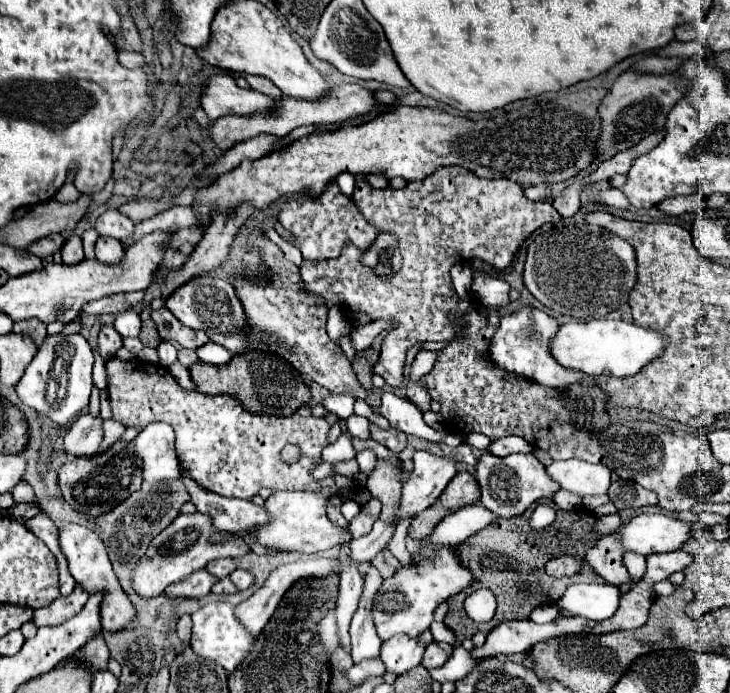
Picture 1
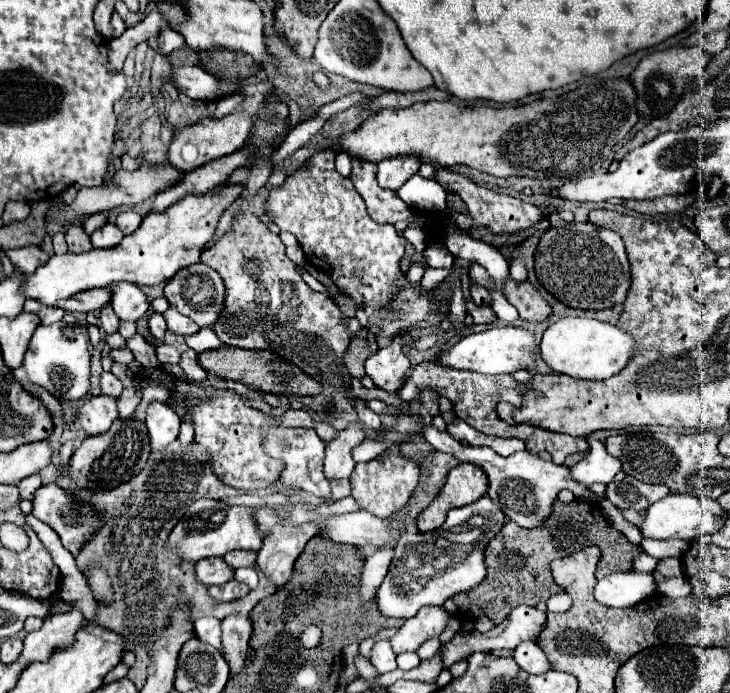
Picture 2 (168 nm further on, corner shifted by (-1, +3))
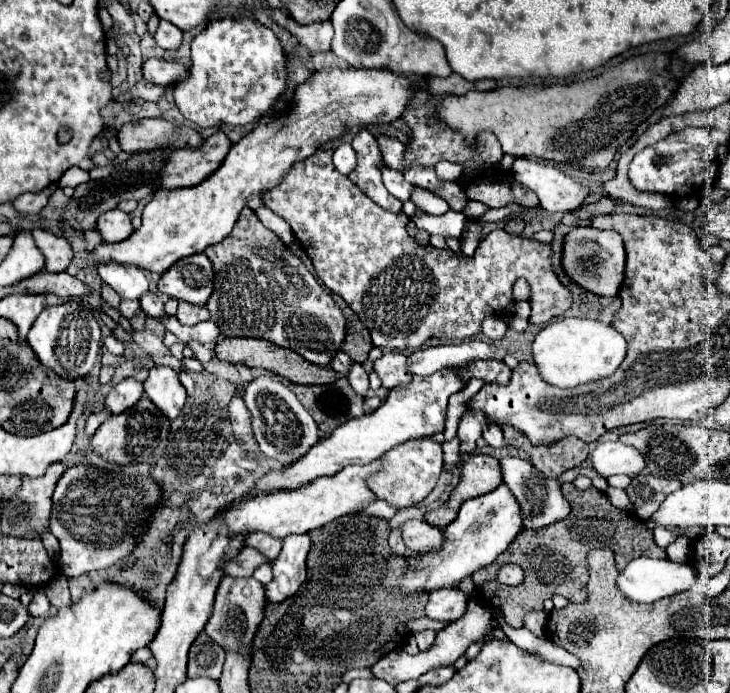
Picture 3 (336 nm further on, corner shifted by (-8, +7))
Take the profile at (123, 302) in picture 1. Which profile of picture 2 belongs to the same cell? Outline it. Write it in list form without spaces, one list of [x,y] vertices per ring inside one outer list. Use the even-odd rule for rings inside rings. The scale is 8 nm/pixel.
[[[90,288],[78,292],[78,296],[72,296],[70,300],[60,302],[60,308],[68,312],[92,312],[100,310],[106,304],[110,304],[110,292],[106,288]]]

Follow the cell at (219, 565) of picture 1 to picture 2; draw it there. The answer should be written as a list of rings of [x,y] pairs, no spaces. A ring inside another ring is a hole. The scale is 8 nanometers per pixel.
[[[232,550],[224,556],[226,564],[232,568],[242,568],[242,566],[254,566],[256,564],[256,552],[250,550]]]

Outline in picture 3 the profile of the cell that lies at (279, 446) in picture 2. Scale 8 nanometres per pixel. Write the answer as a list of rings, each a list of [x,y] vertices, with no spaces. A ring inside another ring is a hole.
[[[267,376],[255,378],[247,384],[243,400],[253,416],[253,432],[261,452],[269,458],[279,460],[283,466],[297,462],[301,456],[305,456],[305,452],[309,452],[309,448],[313,448],[321,440],[315,420],[283,382]]]

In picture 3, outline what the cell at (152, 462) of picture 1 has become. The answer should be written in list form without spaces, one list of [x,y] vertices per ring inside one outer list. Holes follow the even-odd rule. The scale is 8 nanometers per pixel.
[[[153,366],[149,368],[149,376],[143,382],[143,386],[145,386],[145,396],[157,408],[161,408],[167,420],[173,422],[181,414],[187,394],[177,378],[177,372],[165,366]]]

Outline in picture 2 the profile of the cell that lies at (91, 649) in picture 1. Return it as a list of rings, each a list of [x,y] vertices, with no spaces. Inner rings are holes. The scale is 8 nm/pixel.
[[[26,516],[26,522],[34,528],[38,538],[50,552],[54,564],[60,568],[60,590],[58,590],[60,598],[68,600],[74,608],[82,610],[86,620],[96,620],[96,604],[94,604],[92,592],[86,584],[86,578],[76,568],[74,556],[70,552],[66,552],[66,548],[62,548],[62,544],[58,544],[58,536],[54,534],[54,530],[50,526],[42,524],[34,516]]]

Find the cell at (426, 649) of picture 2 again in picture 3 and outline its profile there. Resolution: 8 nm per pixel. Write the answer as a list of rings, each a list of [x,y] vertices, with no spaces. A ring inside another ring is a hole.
[[[423,630],[423,632],[415,634],[415,640],[417,640],[417,644],[419,644],[419,650],[427,650],[427,648],[433,644],[435,636],[437,636],[435,630]]]

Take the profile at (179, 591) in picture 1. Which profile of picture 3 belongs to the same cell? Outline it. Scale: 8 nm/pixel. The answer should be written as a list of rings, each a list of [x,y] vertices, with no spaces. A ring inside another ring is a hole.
[[[243,546],[237,552],[237,556],[233,556],[233,560],[227,560],[223,564],[223,572],[225,572],[225,576],[249,578],[249,576],[253,576],[253,570],[263,562],[267,562],[267,560],[261,554],[257,554],[257,550]]]

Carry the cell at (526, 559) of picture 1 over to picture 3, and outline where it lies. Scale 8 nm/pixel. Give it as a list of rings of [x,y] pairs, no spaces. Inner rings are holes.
[[[571,482],[563,484],[563,492],[571,504],[571,514],[565,520],[549,524],[539,530],[523,528],[521,534],[509,544],[509,548],[495,560],[495,566],[483,568],[473,576],[477,584],[477,598],[489,610],[501,610],[505,614],[505,622],[513,628],[523,626],[523,616],[531,610],[541,610],[543,602],[553,594],[565,596],[569,602],[583,602],[585,600],[585,554],[593,548],[611,548],[617,556],[617,570],[623,570],[633,558],[649,556],[649,558],[665,558],[665,550],[661,550],[653,534],[645,528],[645,522],[635,514],[629,516],[627,512],[617,510],[609,498],[595,490],[577,490]],[[503,564],[517,564],[525,572],[525,580],[517,586],[499,584],[495,574],[497,568]]]

